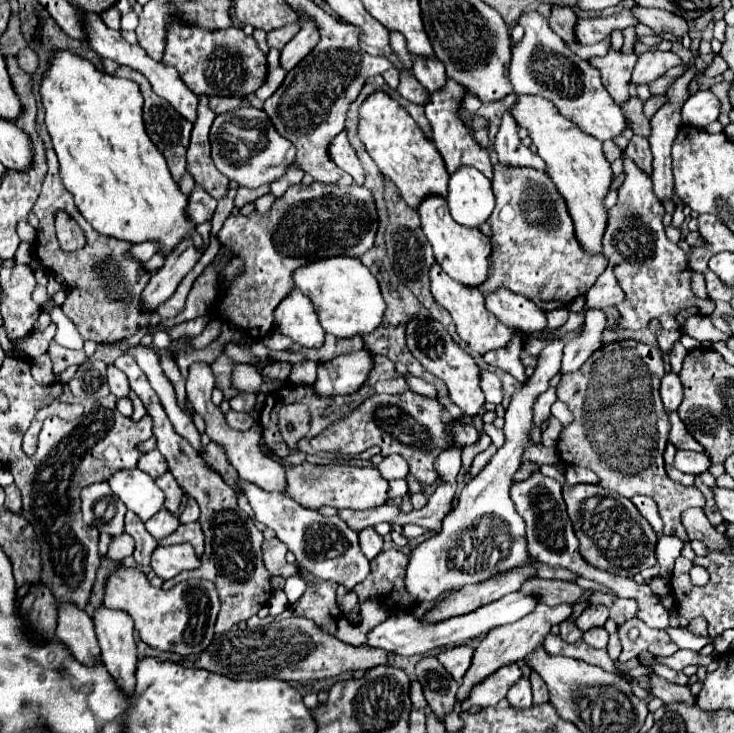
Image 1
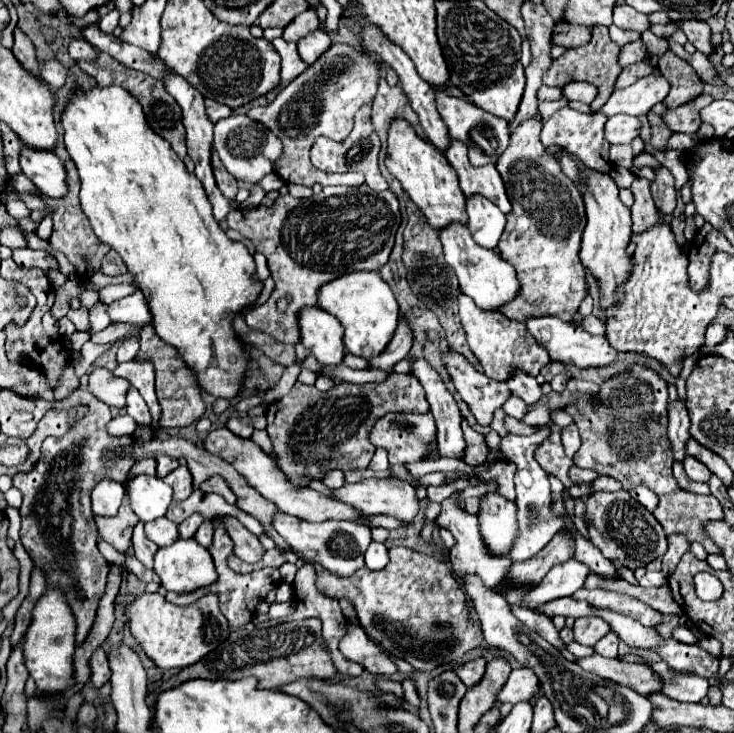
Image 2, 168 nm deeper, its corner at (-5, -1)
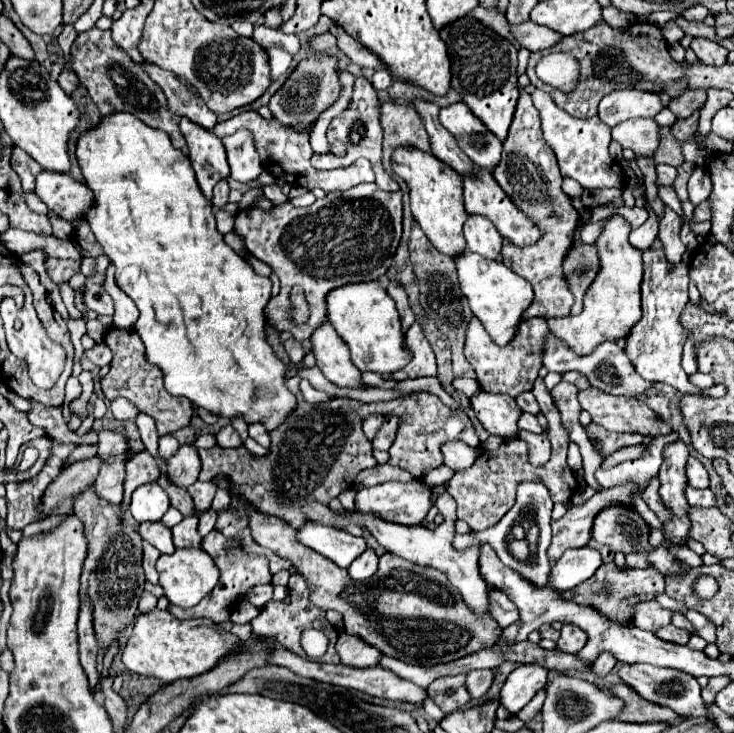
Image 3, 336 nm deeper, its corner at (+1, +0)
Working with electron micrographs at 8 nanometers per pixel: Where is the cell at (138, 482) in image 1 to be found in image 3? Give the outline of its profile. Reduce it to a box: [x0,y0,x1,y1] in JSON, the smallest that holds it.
[131,484,169,522]

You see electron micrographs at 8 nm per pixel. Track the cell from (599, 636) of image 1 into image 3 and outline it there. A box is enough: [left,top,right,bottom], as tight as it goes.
[593,654,617,678]

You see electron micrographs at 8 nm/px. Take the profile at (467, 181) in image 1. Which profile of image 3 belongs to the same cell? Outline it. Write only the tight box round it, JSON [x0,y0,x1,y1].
[463,216,503,260]

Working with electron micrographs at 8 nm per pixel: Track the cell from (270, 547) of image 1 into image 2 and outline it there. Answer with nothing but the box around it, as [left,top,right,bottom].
[221,515,265,563]

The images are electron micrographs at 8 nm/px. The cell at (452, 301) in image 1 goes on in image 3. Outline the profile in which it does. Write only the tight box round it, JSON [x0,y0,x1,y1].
[465,318,549,398]

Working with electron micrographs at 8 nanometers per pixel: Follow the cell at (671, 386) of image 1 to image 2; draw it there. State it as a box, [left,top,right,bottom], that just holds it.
[667,399,689,461]

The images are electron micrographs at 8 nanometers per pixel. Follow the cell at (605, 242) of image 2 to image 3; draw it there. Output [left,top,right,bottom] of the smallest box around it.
[547,216,643,356]

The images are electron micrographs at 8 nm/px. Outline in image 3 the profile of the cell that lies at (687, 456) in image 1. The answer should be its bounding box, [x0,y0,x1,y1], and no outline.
[687,456,709,488]

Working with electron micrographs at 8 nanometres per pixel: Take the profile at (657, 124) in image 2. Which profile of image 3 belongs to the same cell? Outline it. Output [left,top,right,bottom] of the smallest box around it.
[653,128,683,166]

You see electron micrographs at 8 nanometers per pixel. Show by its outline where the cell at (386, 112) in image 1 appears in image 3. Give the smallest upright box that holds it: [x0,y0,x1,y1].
[393,148,469,258]

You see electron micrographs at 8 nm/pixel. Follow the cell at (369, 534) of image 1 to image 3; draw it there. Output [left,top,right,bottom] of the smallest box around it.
[349,548,379,580]

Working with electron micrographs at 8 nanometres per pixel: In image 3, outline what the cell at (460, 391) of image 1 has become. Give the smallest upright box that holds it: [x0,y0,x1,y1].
[471,392,521,440]

